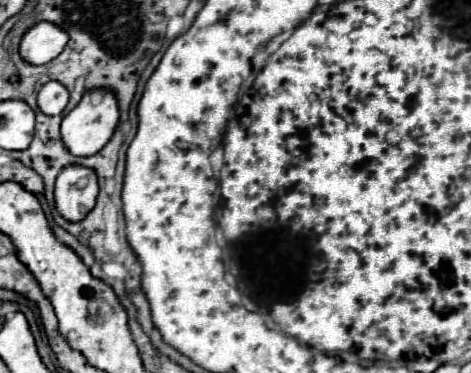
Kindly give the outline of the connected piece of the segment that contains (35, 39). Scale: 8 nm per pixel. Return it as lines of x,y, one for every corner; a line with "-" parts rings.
38,22
24,34
20,42
20,56
24,62
40,66
54,60
66,44
68,34
64,34
64,30
50,22

